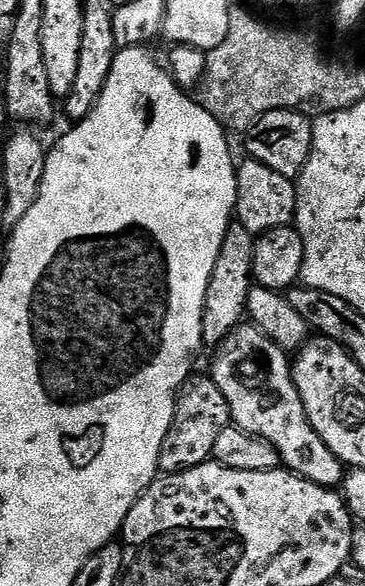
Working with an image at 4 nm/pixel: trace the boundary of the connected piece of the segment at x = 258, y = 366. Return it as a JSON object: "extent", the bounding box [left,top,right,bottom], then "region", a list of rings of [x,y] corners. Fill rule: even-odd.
{"extent":[211,325,343,488],"region":[[[242,325],[235,328],[219,344],[217,353],[217,360],[213,363],[211,374],[215,385],[219,385],[223,397],[227,397],[232,426],[243,429],[248,435],[257,435],[269,442],[279,453],[282,464],[301,478],[320,487],[336,488],[343,479],[343,464],[340,459],[335,457],[335,453],[331,453],[331,449],[327,449],[327,445],[321,440],[319,433],[315,433],[315,429],[303,409],[299,389],[295,389],[293,365],[287,352],[279,349],[279,345],[275,345],[275,341],[271,341],[271,337],[267,337],[257,327]]]}

